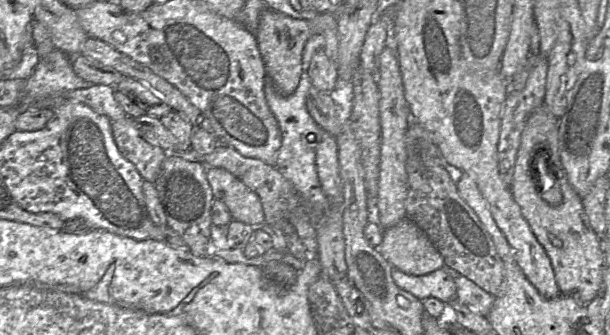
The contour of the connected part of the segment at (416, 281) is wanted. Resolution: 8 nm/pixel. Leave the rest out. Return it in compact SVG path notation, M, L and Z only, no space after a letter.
M393 268L391 275L400 289L421 301L428 297L435 297L444 304L449 304L457 299L454 279L443 268L421 276L408 275Z

